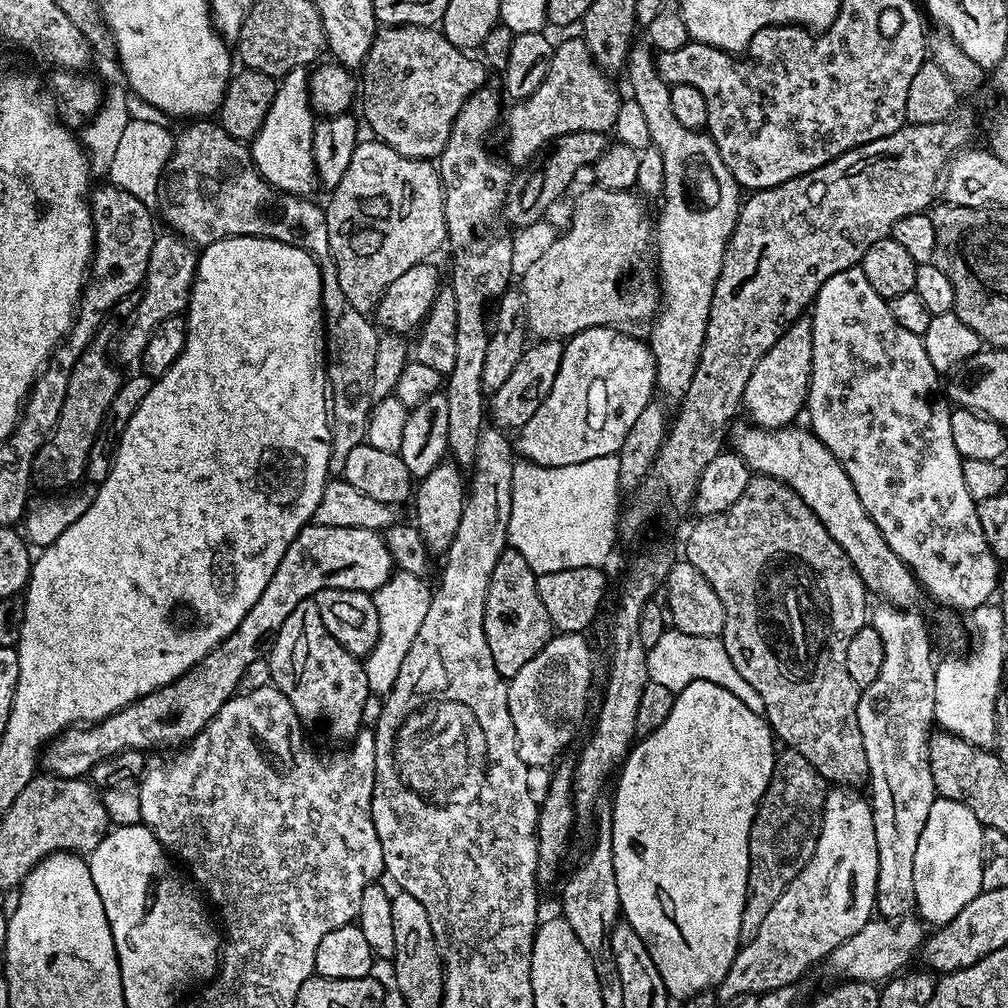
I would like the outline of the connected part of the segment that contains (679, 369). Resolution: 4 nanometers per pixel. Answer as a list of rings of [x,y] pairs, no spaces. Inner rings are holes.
[[[644,42],[638,44],[629,47],[626,61],[628,84],[632,87],[630,96],[638,102],[638,106],[642,106],[652,146],[661,152],[665,166],[662,195],[664,205],[660,208],[660,221],[657,219],[654,224],[654,252],[656,248],[656,256],[660,259],[659,295],[662,297],[662,303],[654,316],[656,325],[652,328],[650,347],[652,357],[656,359],[656,386],[659,395],[679,402],[683,400],[686,390],[690,390],[690,378],[694,378],[694,370],[700,361],[700,351],[704,345],[706,326],[710,318],[712,295],[716,289],[718,274],[722,270],[724,251],[740,217],[742,189],[730,174],[726,162],[722,162],[722,154],[718,154],[718,146],[707,131],[687,128],[682,126],[682,122],[678,122],[678,118],[674,118],[674,109],[670,107],[670,85],[661,78],[660,71],[656,69],[653,49]]]

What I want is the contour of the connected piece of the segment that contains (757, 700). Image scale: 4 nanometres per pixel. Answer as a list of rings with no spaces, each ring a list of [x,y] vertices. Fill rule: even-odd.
[[[673,628],[665,629],[658,643],[648,649],[647,674],[649,681],[657,682],[668,688],[672,693],[681,692],[694,681],[714,682],[729,690],[744,706],[755,713],[763,715],[765,703],[758,691],[746,682],[742,674],[738,674],[730,656],[726,653],[723,641],[719,638],[701,638],[690,634],[682,634]]]

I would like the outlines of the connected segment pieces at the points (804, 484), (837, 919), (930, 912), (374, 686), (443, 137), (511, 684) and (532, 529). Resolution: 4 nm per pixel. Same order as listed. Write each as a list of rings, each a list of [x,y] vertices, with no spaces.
[[[751,422],[740,423],[733,423],[730,428],[731,451],[739,454],[753,473],[781,480],[800,495],[802,502],[814,510],[822,526],[830,530],[834,542],[842,546],[869,593],[876,595],[877,592],[893,606],[911,605],[908,603],[918,593],[918,581],[912,569],[906,567],[894,550],[890,550],[886,538],[882,538],[878,526],[874,526],[870,514],[866,514],[854,490],[854,482],[850,482],[838,458],[834,458],[815,432],[807,427],[757,428]]]
[[[836,786],[825,795],[818,846],[814,846],[810,862],[806,862],[794,882],[786,886],[782,898],[774,902],[770,914],[766,914],[766,919],[762,921],[762,926],[758,926],[755,938],[736,953],[726,978],[718,986],[721,1001],[728,1001],[740,994],[763,994],[795,985],[795,980],[807,968],[814,967],[819,960],[820,963],[827,961],[828,955],[835,948],[842,946],[846,938],[858,934],[858,930],[862,930],[862,926],[866,926],[873,919],[878,886],[878,842],[874,838],[871,803],[865,797],[863,800],[856,792],[859,791]]]
[[[937,797],[930,808],[914,854],[914,890],[919,917],[932,926],[945,924],[982,891],[984,827],[964,803]]]
[[[393,571],[392,576],[374,594],[376,609],[378,610],[378,626],[380,637],[374,650],[363,661],[368,679],[369,693],[378,694],[377,697],[387,696],[398,678],[398,670],[402,670],[402,662],[414,642],[418,638],[418,629],[422,626],[422,618],[426,618],[426,610],[430,610],[432,592],[424,585],[425,581],[419,576]]]
[[[404,24],[404,25],[387,25],[381,27],[375,36],[374,42],[371,44],[370,50],[367,52],[367,58],[360,68],[360,98],[362,102],[362,112],[367,124],[370,126],[371,132],[377,139],[383,141],[384,144],[390,146],[396,153],[402,154],[404,157],[412,157],[415,160],[434,160],[444,152],[446,142],[449,141],[452,123],[456,120],[456,116],[460,113],[461,106],[469,99],[469,97],[483,87],[486,83],[487,69],[481,61],[475,63],[463,49],[454,46],[443,36],[441,31],[429,25]]]
[[[578,632],[553,635],[548,645],[507,681],[508,705],[516,731],[518,754],[529,768],[548,768],[555,765],[563,757],[560,755],[571,746],[572,739],[588,712],[588,699],[592,696],[592,648],[588,645],[588,638]]]
[[[619,455],[590,458],[590,462],[557,468],[543,468],[537,464],[516,462],[513,463],[512,469],[514,478],[508,527],[510,547],[518,550],[518,554],[522,554],[522,558],[526,558],[526,562],[530,562],[530,566],[538,574],[604,566],[612,547],[616,544],[616,524],[618,528],[618,513],[621,511]]]

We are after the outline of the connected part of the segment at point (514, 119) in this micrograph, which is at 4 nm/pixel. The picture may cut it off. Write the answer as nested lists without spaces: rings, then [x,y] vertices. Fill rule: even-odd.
[[[576,38],[576,40],[564,40],[552,53],[552,61],[548,67],[548,73],[546,78],[542,82],[542,86],[538,86],[538,90],[534,90],[534,94],[530,94],[530,98],[521,100],[511,105],[512,109],[507,109],[506,112],[506,124],[508,120],[508,156],[506,160],[509,165],[515,166],[515,164],[524,164],[527,160],[532,160],[536,156],[536,151],[545,144],[545,146],[551,145],[559,136],[565,136],[566,134],[574,134],[575,132],[603,132],[607,133],[614,126],[614,118],[618,118],[618,106],[620,105],[622,96],[621,93],[616,93],[616,88],[612,85],[612,80],[607,71],[601,68],[595,60],[592,59],[590,50],[588,49],[587,42],[583,38]]]

